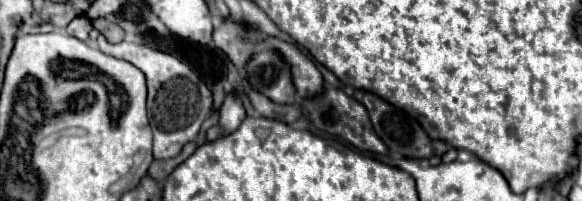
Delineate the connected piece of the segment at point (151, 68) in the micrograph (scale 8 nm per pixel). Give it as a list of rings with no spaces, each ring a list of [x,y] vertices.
[[[100,35],[96,43],[106,55],[124,59],[124,61],[136,65],[146,75],[148,115],[150,115],[150,127],[154,131],[154,159],[176,157],[182,151],[184,143],[188,143],[196,137],[202,121],[212,111],[212,93],[206,87],[206,83],[184,61],[176,59],[174,55],[152,49],[148,45],[126,43],[126,41],[112,45],[106,41],[104,35]]]

